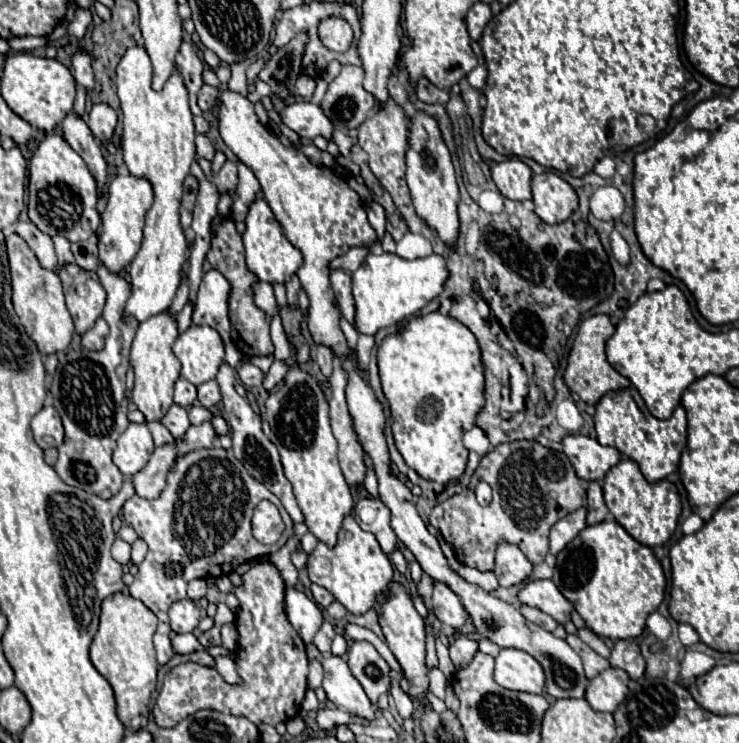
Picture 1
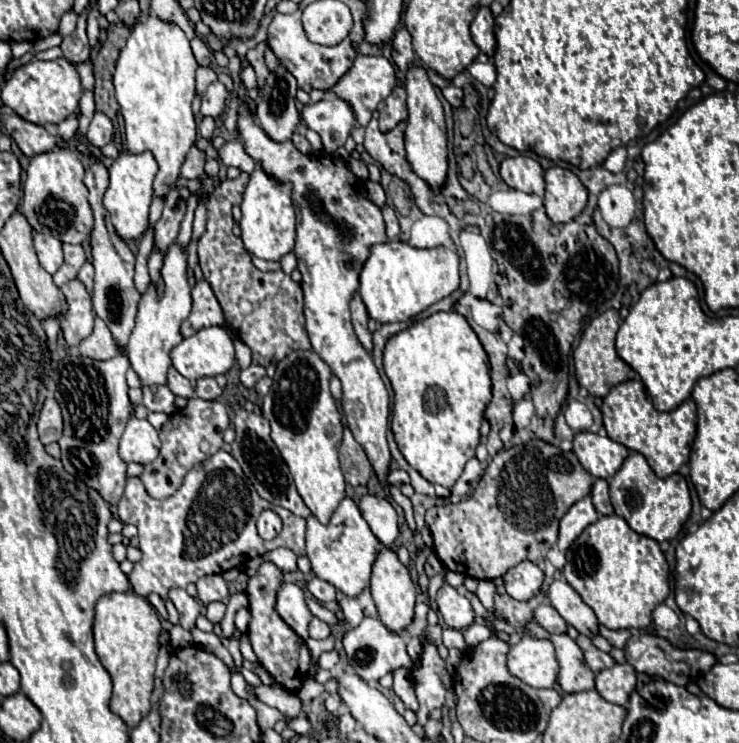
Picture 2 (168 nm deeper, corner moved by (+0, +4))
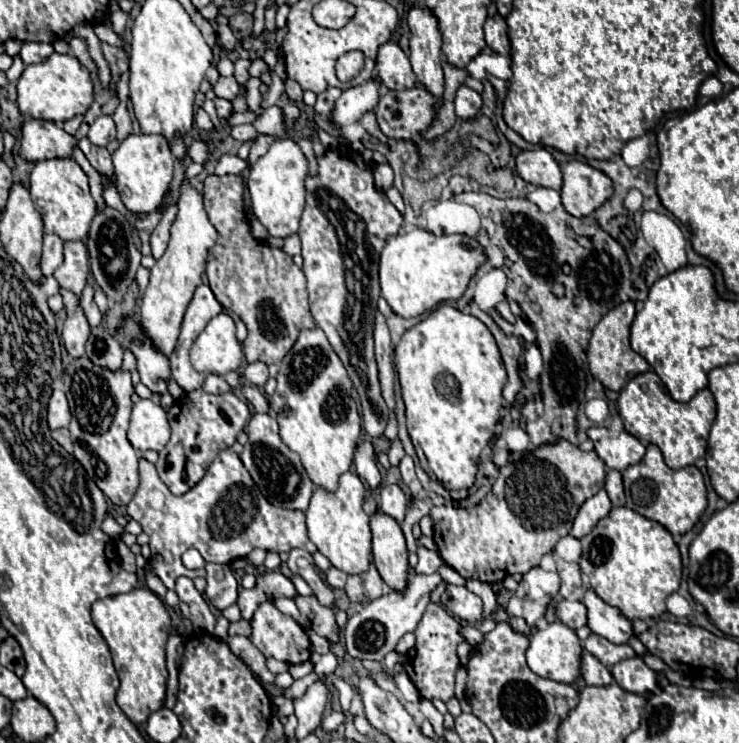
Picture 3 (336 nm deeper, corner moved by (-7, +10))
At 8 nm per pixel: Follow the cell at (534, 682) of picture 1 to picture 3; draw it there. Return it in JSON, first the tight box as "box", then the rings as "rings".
{"box":[527,620,583,684],"rings":[[[555,620],[553,624],[547,624],[545,628],[537,630],[529,640],[531,640],[531,644],[527,650],[527,664],[535,674],[539,674],[543,678],[551,678],[555,682],[565,682],[565,684],[573,684],[581,676],[583,646],[573,628]]]}

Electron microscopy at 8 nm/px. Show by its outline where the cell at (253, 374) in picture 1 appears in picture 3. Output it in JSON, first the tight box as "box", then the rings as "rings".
{"box":[245,362,269,388],"rings":[[[253,362],[245,368],[245,380],[249,384],[255,384],[255,386],[263,388],[267,378],[269,378],[269,370],[267,370],[267,364],[263,364],[263,362]]]}

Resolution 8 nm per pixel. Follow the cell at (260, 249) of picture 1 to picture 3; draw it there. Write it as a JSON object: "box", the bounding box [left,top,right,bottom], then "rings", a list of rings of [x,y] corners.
{"box":[247,138,307,238],"rings":[[[281,138],[271,144],[265,156],[261,156],[247,178],[247,188],[251,194],[251,206],[259,222],[269,230],[271,236],[287,238],[297,232],[299,220],[305,206],[305,178],[307,178],[307,158],[299,144],[291,138]]]}

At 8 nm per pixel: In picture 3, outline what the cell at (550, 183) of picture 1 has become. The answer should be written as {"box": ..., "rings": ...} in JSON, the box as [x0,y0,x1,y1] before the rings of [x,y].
{"box":[563,160,613,216],"rings":[[[573,160],[563,166],[563,206],[573,216],[587,216],[613,196],[613,182],[601,170]]]}

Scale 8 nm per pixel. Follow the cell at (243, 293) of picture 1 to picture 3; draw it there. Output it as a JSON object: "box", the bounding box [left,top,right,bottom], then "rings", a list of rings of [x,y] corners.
{"box":[205,174,315,364],"rings":[[[209,174],[205,178],[205,210],[219,232],[217,244],[211,248],[207,260],[209,288],[221,306],[233,310],[245,322],[247,338],[243,340],[243,352],[247,362],[279,364],[295,344],[299,332],[315,326],[315,320],[307,304],[305,274],[281,248],[271,248],[251,234],[245,218],[243,192],[245,184],[241,174]]]}

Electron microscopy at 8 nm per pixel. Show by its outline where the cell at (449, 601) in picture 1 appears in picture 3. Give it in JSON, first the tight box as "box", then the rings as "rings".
{"box":[441,586,483,624],"rings":[[[447,586],[441,604],[459,620],[467,624],[477,624],[483,620],[483,602],[477,594],[469,592],[465,586]]]}

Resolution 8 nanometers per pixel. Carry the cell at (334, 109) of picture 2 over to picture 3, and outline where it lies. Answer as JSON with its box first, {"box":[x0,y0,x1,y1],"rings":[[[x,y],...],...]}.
{"box":[333,78,381,128],"rings":[[[371,78],[365,84],[353,86],[341,94],[335,104],[333,120],[343,128],[347,124],[357,122],[365,112],[373,110],[381,98],[381,82],[379,78]]]}

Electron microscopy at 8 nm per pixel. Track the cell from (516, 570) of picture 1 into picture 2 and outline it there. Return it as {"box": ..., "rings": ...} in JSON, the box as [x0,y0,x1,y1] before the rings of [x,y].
{"box":[502,560,544,600],"rings":[[[524,560],[518,566],[508,568],[508,572],[502,576],[506,592],[516,600],[528,600],[534,594],[538,594],[542,578],[544,578],[542,570],[530,560]]]}

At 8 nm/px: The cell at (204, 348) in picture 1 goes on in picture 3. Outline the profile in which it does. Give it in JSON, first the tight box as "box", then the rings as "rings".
{"box":[191,312,243,374],"rings":[[[225,312],[211,318],[191,348],[191,364],[203,374],[227,374],[237,370],[243,360],[243,350],[235,338],[233,318]]]}

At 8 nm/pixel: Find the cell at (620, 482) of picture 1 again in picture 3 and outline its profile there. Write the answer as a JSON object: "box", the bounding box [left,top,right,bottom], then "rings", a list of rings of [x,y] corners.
{"box":[623,444,707,536],"rings":[[[655,444],[647,446],[647,454],[643,456],[641,462],[629,466],[623,472],[623,484],[627,496],[625,506],[643,514],[645,518],[657,520],[673,536],[689,532],[707,508],[707,486],[699,468],[697,466],[685,466],[679,470],[669,468],[663,460],[661,450]]]}

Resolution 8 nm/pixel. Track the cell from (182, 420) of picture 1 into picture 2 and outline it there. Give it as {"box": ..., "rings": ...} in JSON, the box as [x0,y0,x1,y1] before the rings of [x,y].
{"box":[142,386,176,414],"rings":[[[160,386],[160,388],[142,388],[144,392],[144,406],[150,412],[164,412],[164,414],[174,414],[176,412],[176,396],[172,394],[172,390],[168,386]]]}

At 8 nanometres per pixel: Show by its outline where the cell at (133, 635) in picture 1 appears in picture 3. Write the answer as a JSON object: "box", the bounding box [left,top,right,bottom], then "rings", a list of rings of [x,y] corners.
{"box":[91,588,171,724],"rings":[[[135,588],[125,594],[97,600],[93,604],[91,616],[109,644],[113,664],[121,682],[117,690],[117,704],[133,724],[143,724],[149,714],[159,710],[165,702],[165,644],[171,630],[171,616],[161,598],[149,588]]]}

